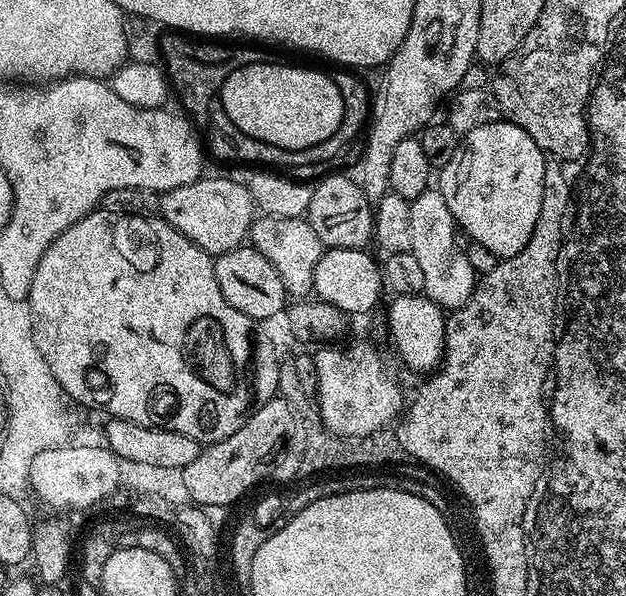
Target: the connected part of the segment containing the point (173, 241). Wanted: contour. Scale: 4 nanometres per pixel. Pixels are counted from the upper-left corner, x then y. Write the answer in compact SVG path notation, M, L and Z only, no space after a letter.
M94 209L89 214L83 216L79 221L71 224L43 253L39 265L35 269L35 281L33 286L33 311L36 312L37 324L37 348L43 361L49 366L49 372L53 375L58 388L66 396L68 394L77 403L82 403L85 407L94 407L97 411L106 411L106 416L114 419L130 419L136 423L149 423L153 407L149 402L153 399L157 387L166 387L169 391L177 394L177 408L169 415L167 426L170 431L178 431L184 435L194 437L200 436L200 431L206 433L204 442L206 444L218 443L235 429L239 429L245 424L245 420L253 414L255 408L262 407L269 399L278 394L277 382L281 379L282 364L278 362L277 355L273 348L268 345L261 345L256 351L253 342L259 339L258 332L253 332L254 320L247 318L239 309L235 309L223 297L219 289L219 281L215 281L215 269L213 259L206 251L199 249L183 233L179 233L170 223L162 222L161 231L157 228L158 220L149 219L145 215L114 215L112 211L104 209Z

